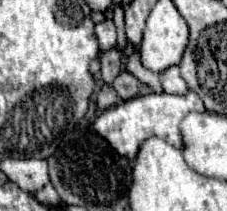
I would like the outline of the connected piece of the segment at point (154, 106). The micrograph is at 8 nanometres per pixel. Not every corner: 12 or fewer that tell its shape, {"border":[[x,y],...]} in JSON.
{"border":[[150,93],[108,107],[90,125],[134,159],[148,137],[182,147],[178,125],[204,111],[184,97]]}

